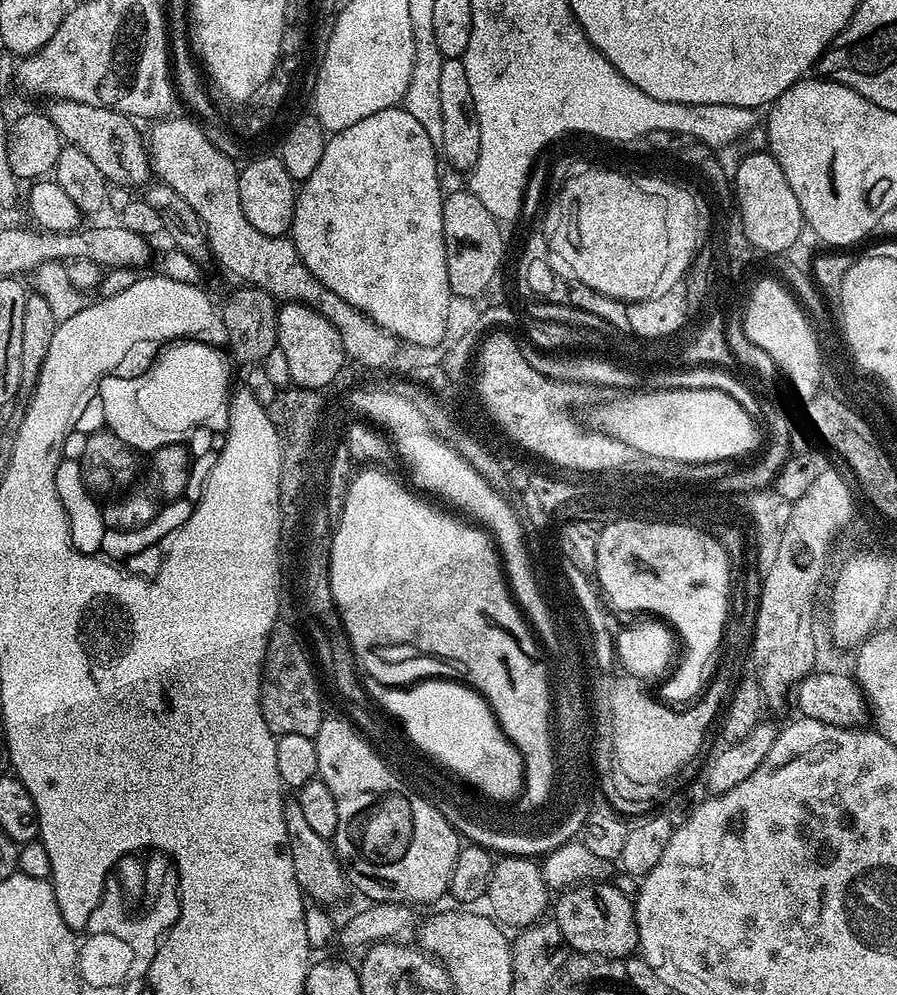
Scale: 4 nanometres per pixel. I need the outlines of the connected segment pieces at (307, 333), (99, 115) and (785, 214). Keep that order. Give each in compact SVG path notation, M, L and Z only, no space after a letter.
M284 302L279 305L277 316L277 340L276 347L281 348L286 354L286 362L290 365L290 378L292 384L298 388L324 390L328 383L343 370L346 365L342 338L338 338L338 330L322 318L311 306L303 302Z
M52 100L46 108L50 122L59 130L61 137L69 145L75 146L98 166L109 185L121 184L124 188L136 188L149 183L152 162L142 143L142 132L135 128L133 121L125 113L112 108L79 104L73 100Z
M752 150L740 160L734 174L734 204L740 214L739 227L753 249L761 253L766 248L777 248L784 254L791 244L801 239L806 225L804 215L782 174L782 166L767 150Z

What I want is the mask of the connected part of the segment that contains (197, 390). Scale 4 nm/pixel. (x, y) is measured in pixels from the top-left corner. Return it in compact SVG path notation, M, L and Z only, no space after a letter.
M208 343L201 346L187 344L164 354L164 357L160 358L162 362L158 364L158 368L146 374L144 378L128 380L128 382L113 378L100 381L96 387L96 394L103 401L107 429L133 451L140 450L146 454L152 454L160 447L177 443L189 435L193 428L209 423L210 418L215 415L220 422L227 421L230 406L230 391L228 392L230 368L218 352L220 351L217 347Z

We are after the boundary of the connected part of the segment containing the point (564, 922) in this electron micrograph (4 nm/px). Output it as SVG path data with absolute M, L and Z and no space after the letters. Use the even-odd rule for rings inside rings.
M591 882L570 887L559 896L554 919L558 930L562 930L565 945L573 953L623 961L631 952L637 951L640 939L631 895L615 888L612 882Z

